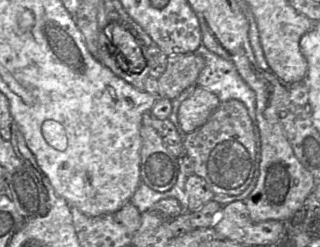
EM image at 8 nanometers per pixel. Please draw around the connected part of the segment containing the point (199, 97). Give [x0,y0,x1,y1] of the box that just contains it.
[178,86,220,134]

